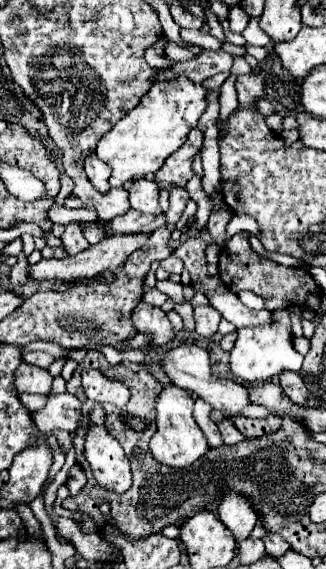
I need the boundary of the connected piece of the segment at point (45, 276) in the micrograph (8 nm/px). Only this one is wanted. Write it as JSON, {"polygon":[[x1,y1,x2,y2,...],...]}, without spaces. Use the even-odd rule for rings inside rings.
{"polygon":[[118,234,118,236,106,236,102,242,98,242,96,246,90,246,88,250,76,254,76,256,68,256,64,260,40,260,36,264,28,264,26,272,28,278,44,282,56,282,56,280,64,280,64,282,74,282,74,280,84,280,84,278,92,278,98,276,106,270,114,270,120,272,124,268,124,262,130,258,130,254,134,250,140,250,146,242,150,240,150,234]]}

